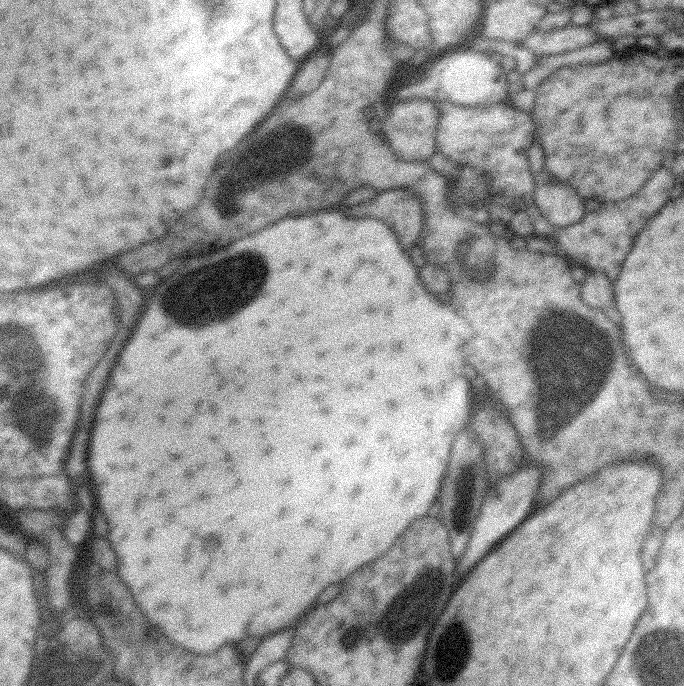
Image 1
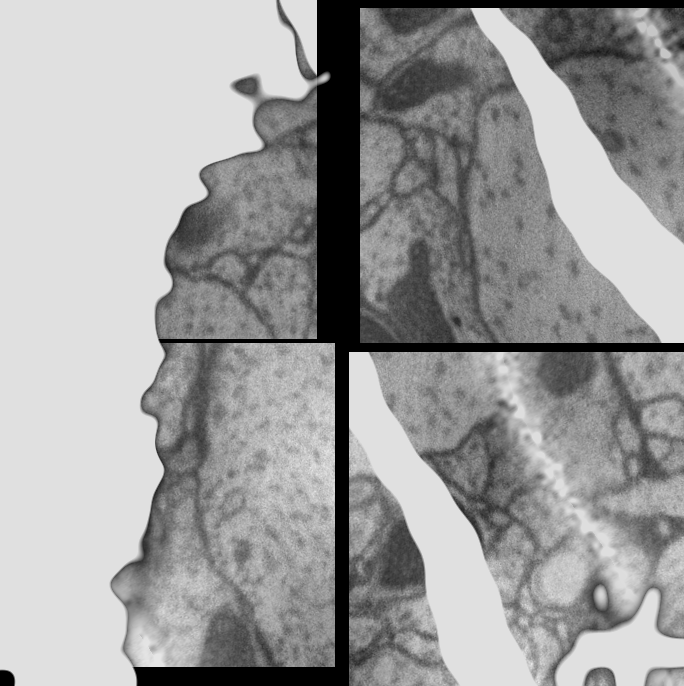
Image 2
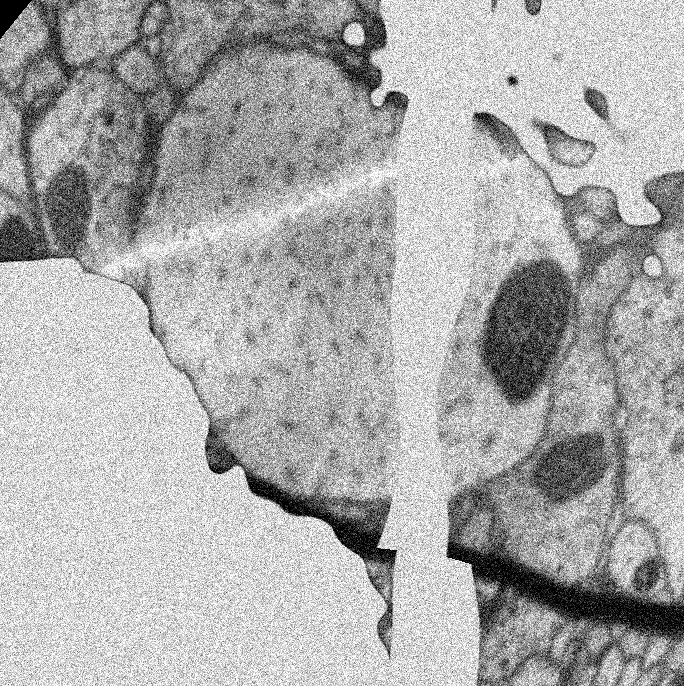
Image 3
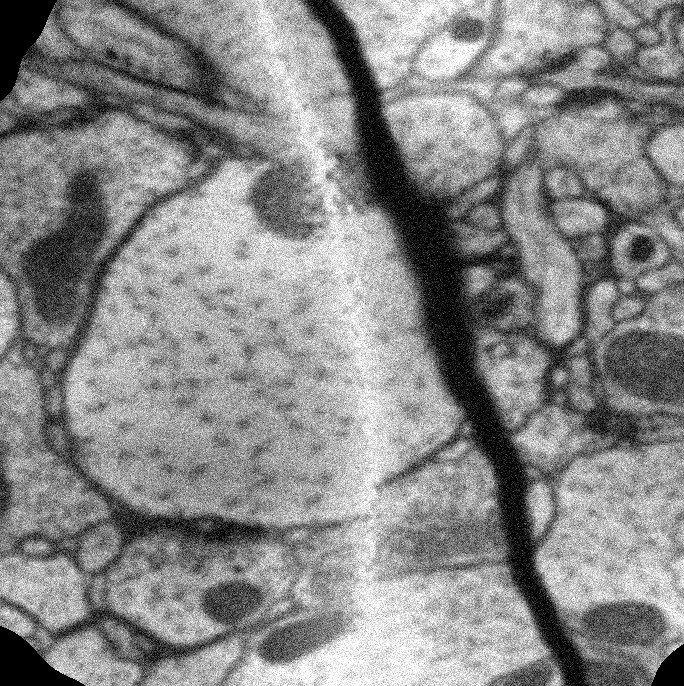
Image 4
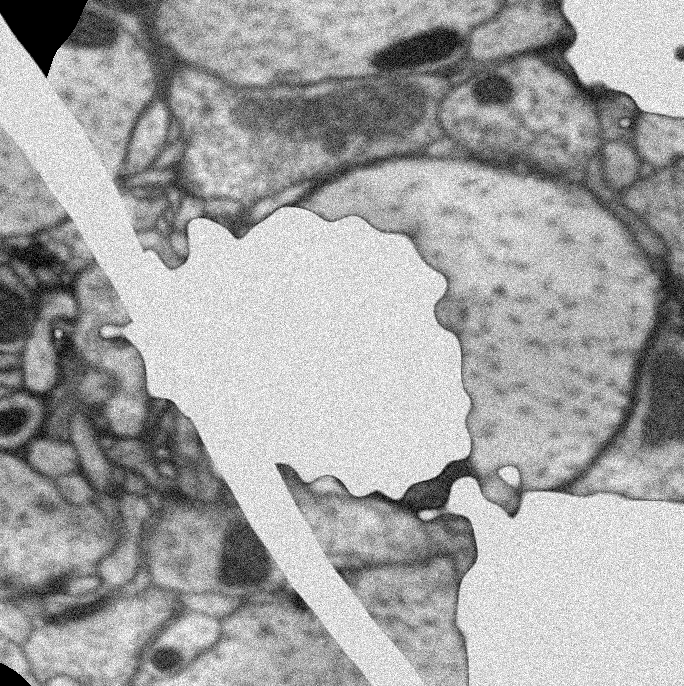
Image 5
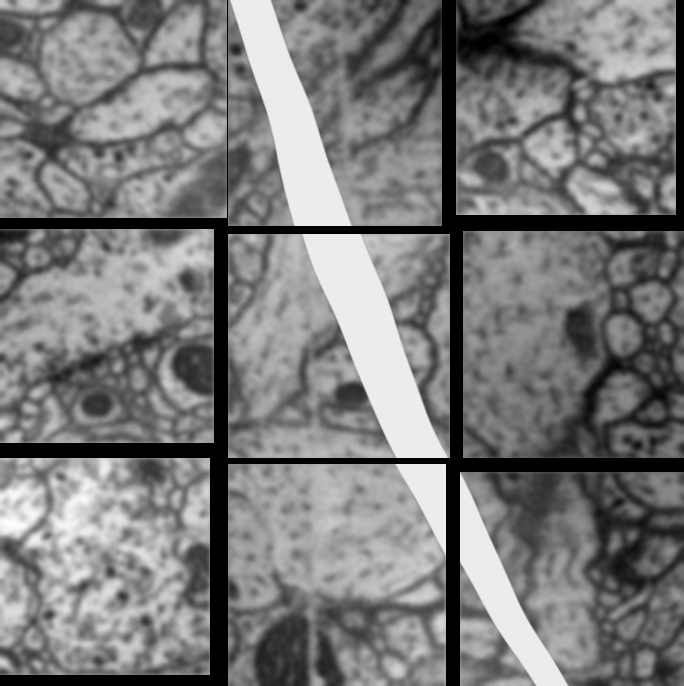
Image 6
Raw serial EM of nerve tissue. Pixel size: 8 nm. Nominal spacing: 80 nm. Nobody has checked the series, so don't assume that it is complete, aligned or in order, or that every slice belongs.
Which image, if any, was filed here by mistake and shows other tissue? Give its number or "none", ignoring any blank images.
6

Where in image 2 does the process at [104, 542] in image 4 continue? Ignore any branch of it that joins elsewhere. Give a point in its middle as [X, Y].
[410, 175]

